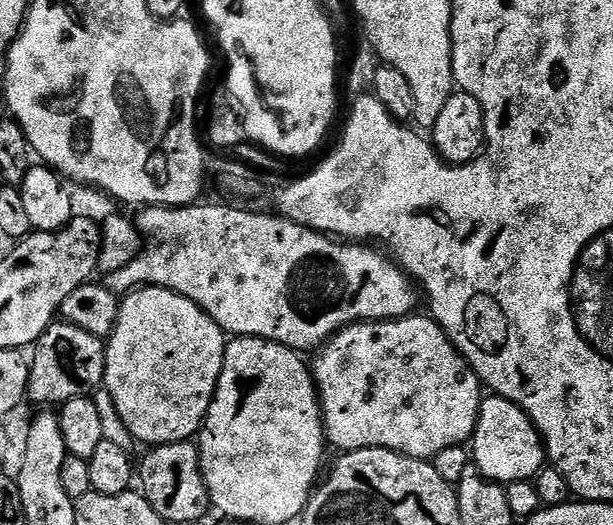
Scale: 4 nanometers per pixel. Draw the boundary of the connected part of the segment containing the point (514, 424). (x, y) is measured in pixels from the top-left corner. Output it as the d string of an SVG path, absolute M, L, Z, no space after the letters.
M490 395L481 406L480 422L470 442L471 456L480 476L497 483L531 482L546 465L546 445L532 416L505 397Z

